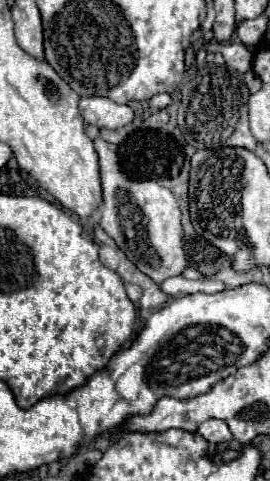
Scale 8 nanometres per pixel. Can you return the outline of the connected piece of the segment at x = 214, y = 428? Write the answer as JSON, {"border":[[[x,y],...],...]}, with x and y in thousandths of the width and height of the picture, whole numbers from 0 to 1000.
{"border":[[[763,873],[733,886],[733,898],[770,919],[844,919],[844,915],[859,915],[859,902],[852,902],[844,881],[830,873]]]}

